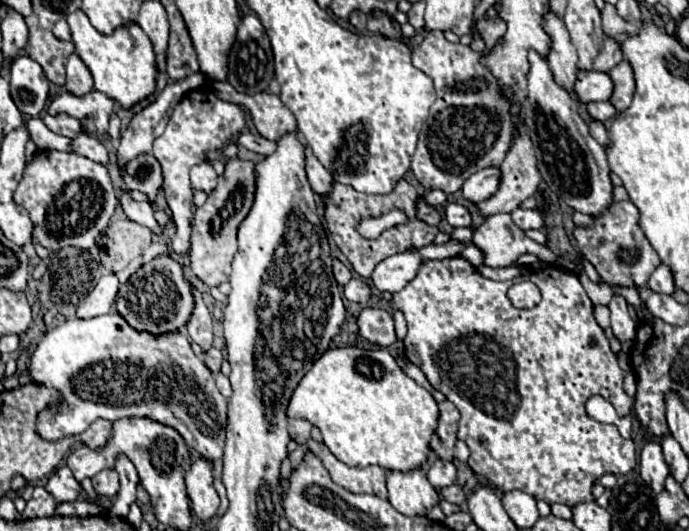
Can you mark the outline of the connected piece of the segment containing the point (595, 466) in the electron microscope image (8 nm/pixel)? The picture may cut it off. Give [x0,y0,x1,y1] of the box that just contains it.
[392,258,636,508]

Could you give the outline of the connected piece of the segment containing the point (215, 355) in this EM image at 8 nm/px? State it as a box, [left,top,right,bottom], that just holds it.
[202,348,222,370]

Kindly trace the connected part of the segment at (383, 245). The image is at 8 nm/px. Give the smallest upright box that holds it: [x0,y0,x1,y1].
[322,180,438,278]

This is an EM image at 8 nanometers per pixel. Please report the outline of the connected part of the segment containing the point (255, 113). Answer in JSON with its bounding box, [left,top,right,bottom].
[214,82,298,140]

